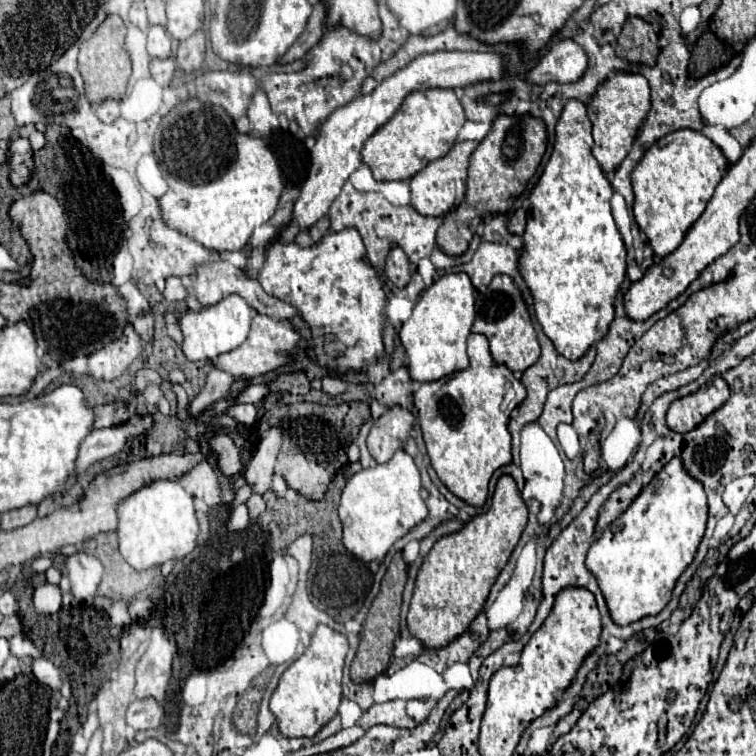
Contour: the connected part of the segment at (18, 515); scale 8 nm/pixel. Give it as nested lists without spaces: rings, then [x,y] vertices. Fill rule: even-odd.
[[[21,507],[17,511],[9,511],[1,517],[1,529],[3,531],[13,531],[17,527],[29,525],[35,519],[35,513],[37,513],[37,507]]]

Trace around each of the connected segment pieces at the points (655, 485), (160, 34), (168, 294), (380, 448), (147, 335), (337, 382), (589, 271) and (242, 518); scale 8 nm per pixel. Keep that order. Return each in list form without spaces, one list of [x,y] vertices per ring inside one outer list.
[[[671,459],[661,473],[641,491],[641,495],[629,505],[629,509],[617,517],[609,529],[591,545],[587,553],[587,569],[595,575],[599,589],[607,601],[611,619],[617,625],[635,623],[647,615],[657,615],[671,601],[677,579],[695,559],[699,543],[705,535],[708,520],[708,504],[701,483],[697,483],[683,467],[681,459]]]
[[[155,25],[151,27],[149,33],[149,41],[147,41],[147,51],[151,57],[159,57],[159,59],[167,59],[171,57],[171,37],[165,35],[165,29]]]
[[[169,277],[169,279],[167,279],[167,285],[165,285],[163,295],[165,295],[165,299],[169,299],[169,301],[185,299],[185,297],[187,297],[185,281],[183,281],[181,277]]]
[[[391,407],[383,413],[383,417],[373,425],[367,447],[371,457],[377,463],[387,463],[397,449],[409,439],[409,431],[413,427],[415,417],[403,407]]]
[[[152,311],[137,315],[133,326],[135,331],[137,331],[137,335],[139,335],[143,341],[151,341],[151,337],[154,335],[154,316]]]
[[[325,375],[325,377],[323,377],[323,391],[329,393],[331,397],[343,393],[345,389],[347,389],[347,381],[341,379],[339,375]]]
[[[571,99],[563,107],[563,113],[557,121],[551,159],[545,165],[539,183],[529,197],[531,213],[527,219],[527,229],[523,233],[525,249],[519,255],[521,275],[535,301],[535,317],[541,323],[543,333],[553,341],[555,349],[569,361],[581,359],[589,347],[593,347],[607,335],[609,325],[615,317],[615,299],[625,279],[627,267],[627,249],[609,207],[613,187],[591,155],[591,145],[591,121],[587,117],[585,103],[579,99]]]
[[[241,503],[241,505],[237,505],[237,507],[233,509],[227,527],[239,531],[239,529],[245,529],[247,525],[249,525],[249,507],[247,507],[245,503]]]

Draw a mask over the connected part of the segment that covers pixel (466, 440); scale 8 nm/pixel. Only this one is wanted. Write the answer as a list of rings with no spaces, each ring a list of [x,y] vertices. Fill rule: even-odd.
[[[471,333],[467,339],[467,353],[471,363],[465,371],[417,385],[413,405],[419,411],[419,423],[431,465],[443,485],[461,501],[473,507],[483,507],[493,473],[511,463],[511,433],[507,429],[509,415],[523,403],[527,391],[505,365],[493,363],[485,335]],[[507,383],[513,385],[517,395],[507,411],[501,411]]]

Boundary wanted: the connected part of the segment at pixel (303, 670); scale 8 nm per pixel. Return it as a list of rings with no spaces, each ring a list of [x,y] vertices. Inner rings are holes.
[[[325,625],[317,627],[315,635],[311,637],[311,645],[281,675],[279,685],[271,697],[271,713],[275,715],[283,737],[315,737],[319,729],[337,715],[341,703],[341,677],[345,667],[345,655],[347,637],[335,633]]]

